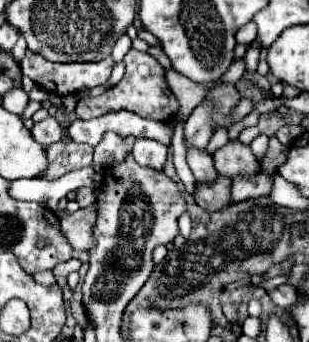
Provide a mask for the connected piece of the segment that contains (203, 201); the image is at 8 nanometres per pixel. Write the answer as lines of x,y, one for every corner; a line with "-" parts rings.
219,176
213,184
197,184
195,202
207,212
227,208
231,204
231,180

